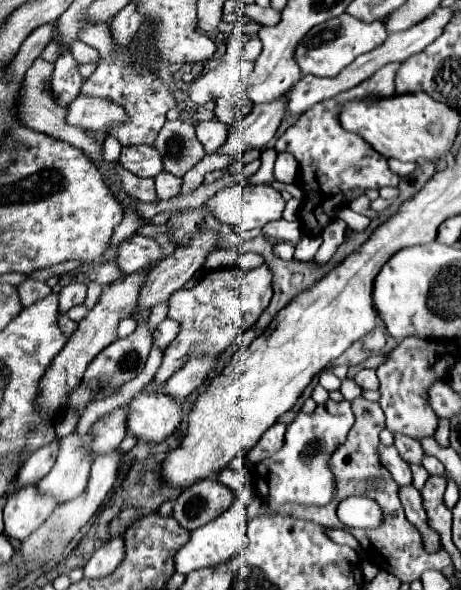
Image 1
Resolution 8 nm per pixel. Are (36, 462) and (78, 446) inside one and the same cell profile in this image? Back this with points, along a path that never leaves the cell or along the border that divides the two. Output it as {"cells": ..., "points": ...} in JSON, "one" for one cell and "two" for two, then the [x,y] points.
{"cells":"two","points":[[35,486],[35,483],[38,483],[39,479],[47,475],[53,468],[53,465],[55,465],[60,449],[60,438]]}

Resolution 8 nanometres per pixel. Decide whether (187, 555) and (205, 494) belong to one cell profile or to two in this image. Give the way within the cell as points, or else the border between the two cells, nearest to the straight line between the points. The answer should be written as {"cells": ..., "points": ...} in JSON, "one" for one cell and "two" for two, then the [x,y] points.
{"cells":"two","points":[[190,534],[199,529],[199,527],[210,523],[213,519],[218,518],[227,509]]}

